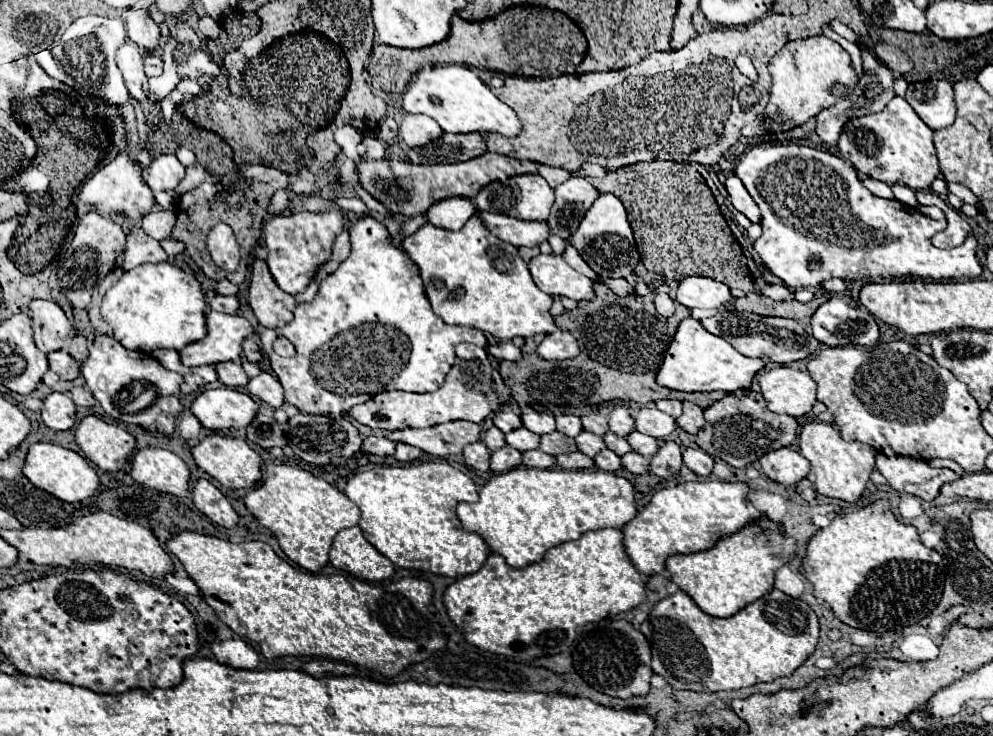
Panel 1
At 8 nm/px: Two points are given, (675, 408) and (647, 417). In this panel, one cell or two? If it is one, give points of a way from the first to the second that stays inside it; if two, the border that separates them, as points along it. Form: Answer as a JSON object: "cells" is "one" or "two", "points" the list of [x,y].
{"cells":"two","points":[[654,405],[656,408],[658,408],[658,410],[661,410],[663,413],[669,414],[670,416],[673,416],[676,419]]}

